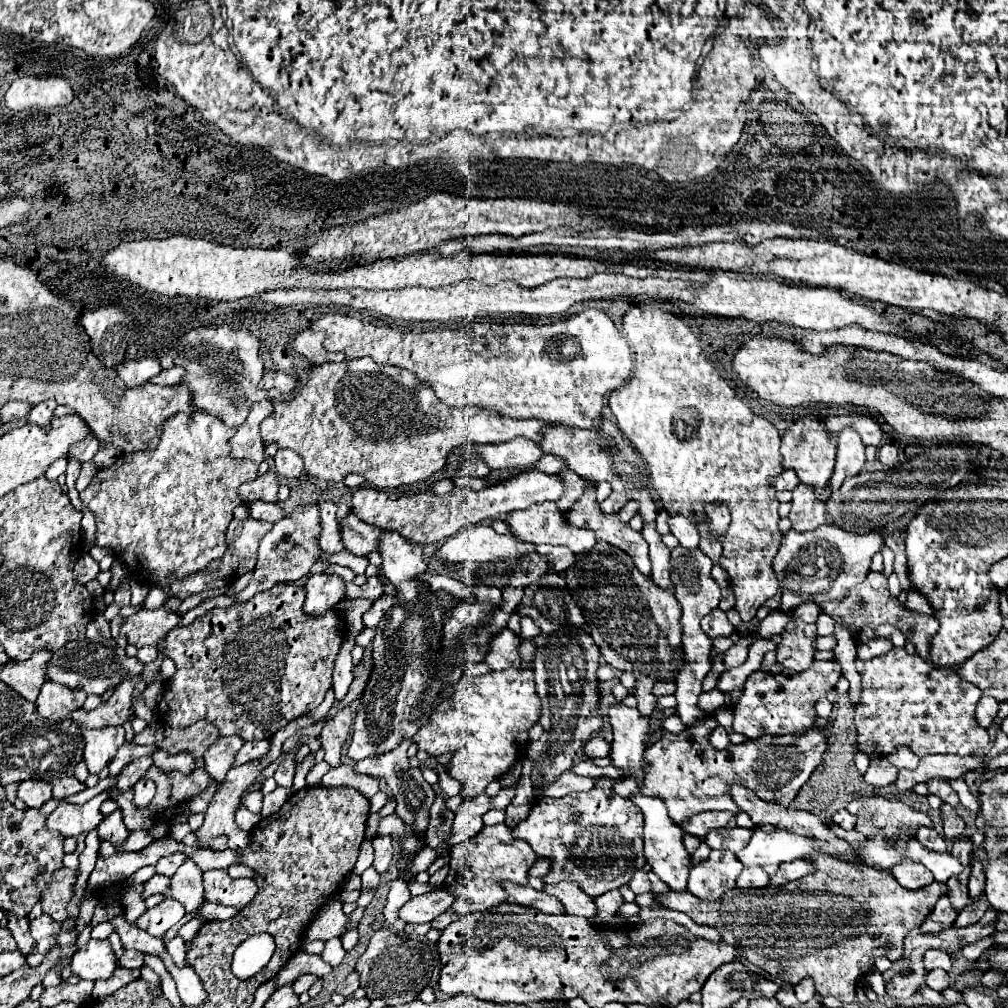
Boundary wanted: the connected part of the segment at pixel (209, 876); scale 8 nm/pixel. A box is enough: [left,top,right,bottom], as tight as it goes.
[203,869,257,907]

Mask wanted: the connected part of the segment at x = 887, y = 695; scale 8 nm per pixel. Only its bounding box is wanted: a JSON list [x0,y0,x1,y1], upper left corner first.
[855,647,989,757]

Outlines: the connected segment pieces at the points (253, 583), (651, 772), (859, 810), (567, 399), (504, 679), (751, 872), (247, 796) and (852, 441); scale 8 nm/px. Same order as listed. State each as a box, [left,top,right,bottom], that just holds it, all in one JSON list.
[[179,505,321,625],[613,715,827,823],[847,797,933,837],[311,309,633,429],[413,641,541,799],[737,867,769,889],[241,785,263,813],[831,429,865,493]]

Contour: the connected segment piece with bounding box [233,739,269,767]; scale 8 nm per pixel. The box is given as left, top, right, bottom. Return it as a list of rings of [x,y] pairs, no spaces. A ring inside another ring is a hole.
[[[267,739],[249,741],[249,743],[245,743],[245,745],[237,751],[235,761],[233,761],[233,767],[245,765],[245,763],[249,763],[249,761],[253,761],[253,759],[259,759],[259,757],[263,757],[267,751],[269,751],[269,741],[267,741]]]

